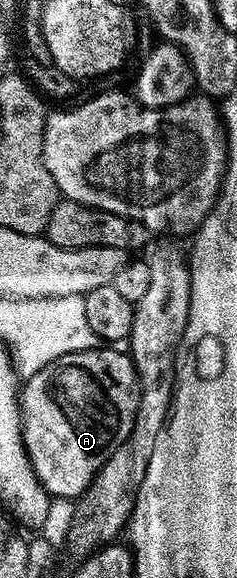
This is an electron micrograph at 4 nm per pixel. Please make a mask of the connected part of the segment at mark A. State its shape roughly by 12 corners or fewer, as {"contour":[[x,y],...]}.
{"contour":[[99,346],[21,385],[22,441],[51,498],[84,495],[140,406]]}

